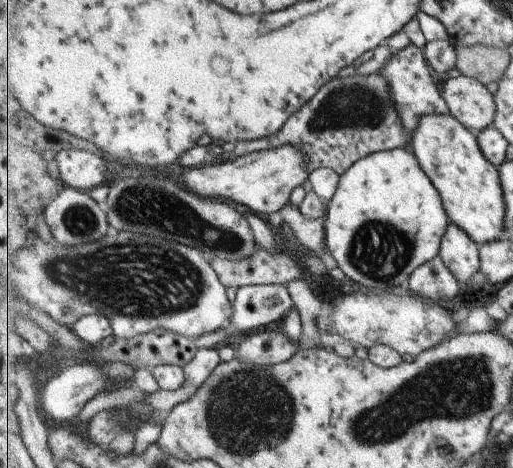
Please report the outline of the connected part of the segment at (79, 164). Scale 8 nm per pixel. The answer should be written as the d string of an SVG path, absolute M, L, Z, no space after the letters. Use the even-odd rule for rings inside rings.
M92 149L63 150L56 154L55 160L66 187L92 190L105 182L105 161Z

